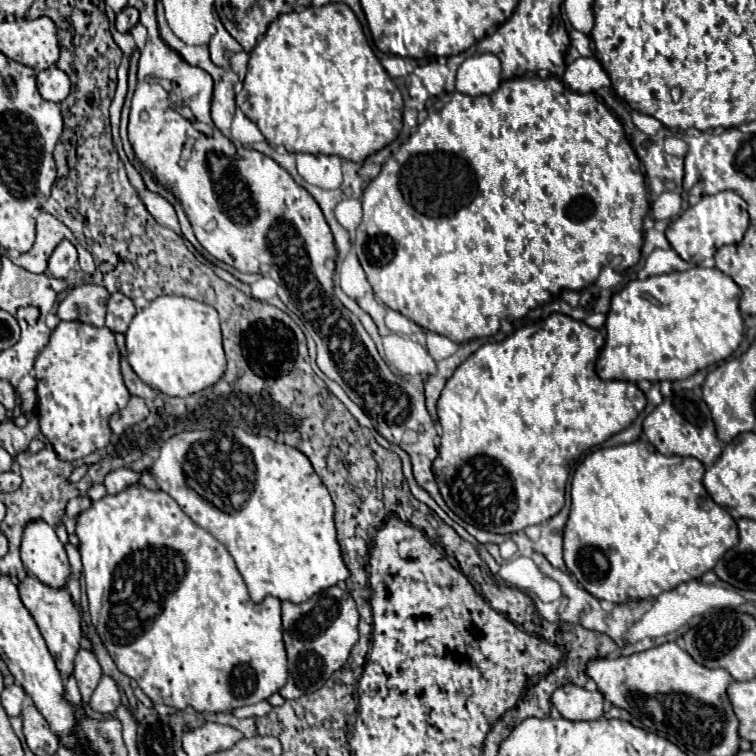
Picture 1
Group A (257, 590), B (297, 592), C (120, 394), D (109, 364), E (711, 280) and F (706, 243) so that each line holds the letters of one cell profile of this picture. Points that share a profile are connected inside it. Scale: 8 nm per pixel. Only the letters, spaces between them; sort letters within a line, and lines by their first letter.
A B
C D
E
F

